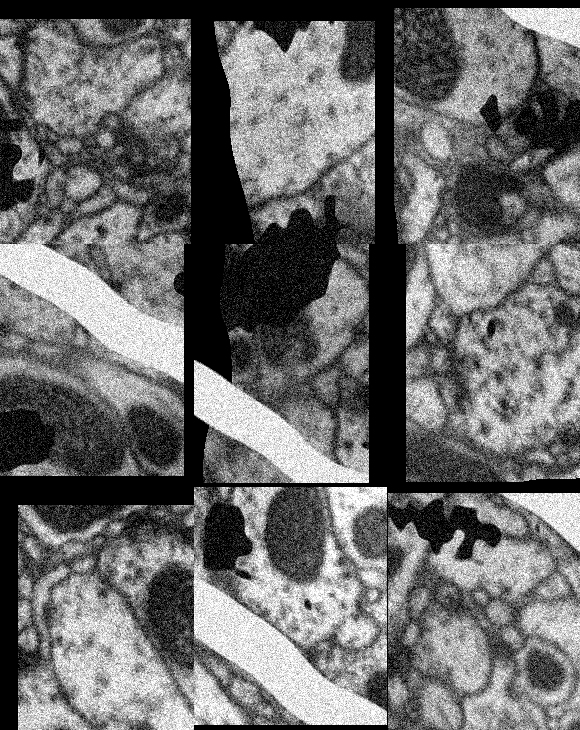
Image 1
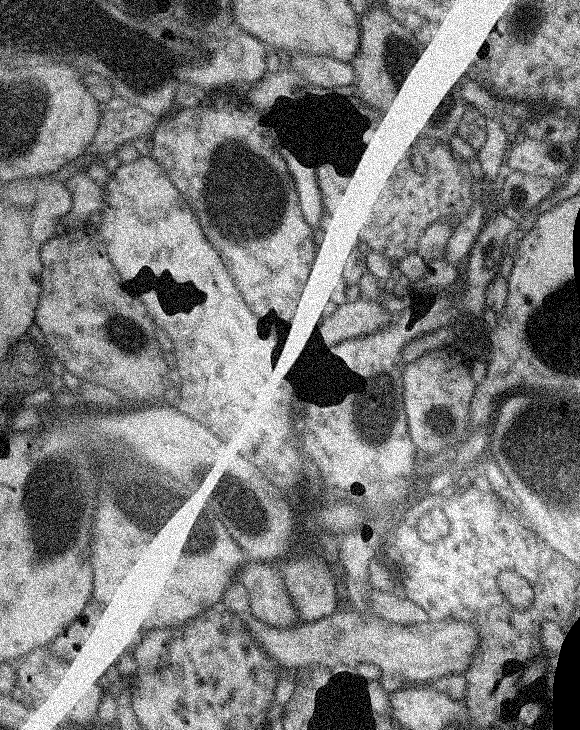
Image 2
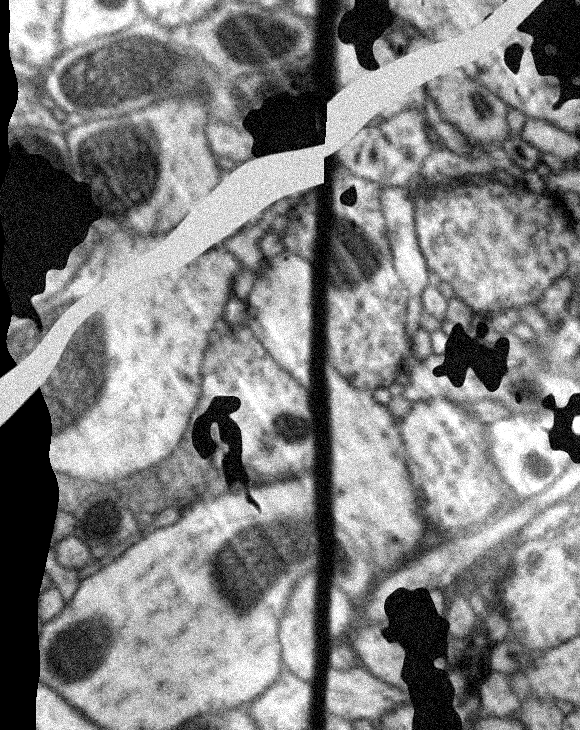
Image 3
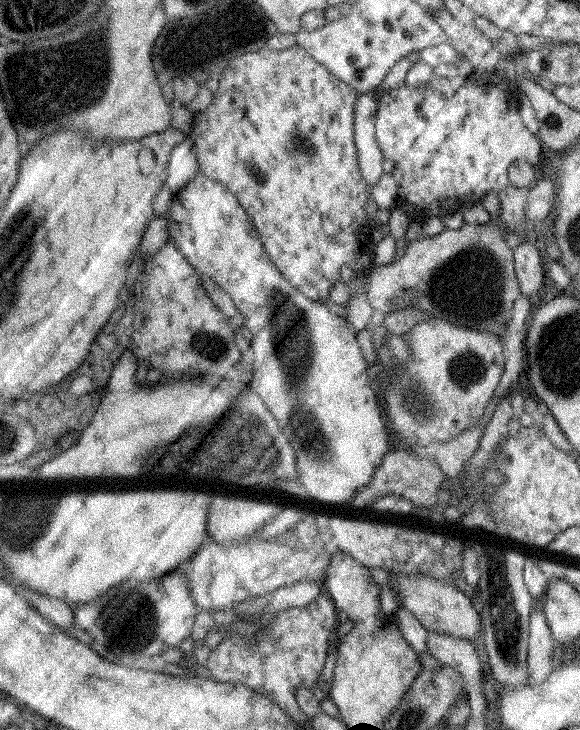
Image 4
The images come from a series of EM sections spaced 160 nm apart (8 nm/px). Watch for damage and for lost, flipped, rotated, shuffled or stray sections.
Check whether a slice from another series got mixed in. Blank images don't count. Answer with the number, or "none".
none

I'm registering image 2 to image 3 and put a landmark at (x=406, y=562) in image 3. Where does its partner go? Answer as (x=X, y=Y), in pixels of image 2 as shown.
(x=303, y=512)

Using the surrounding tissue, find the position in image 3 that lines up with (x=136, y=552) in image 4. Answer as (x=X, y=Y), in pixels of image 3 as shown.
(x=219, y=673)

